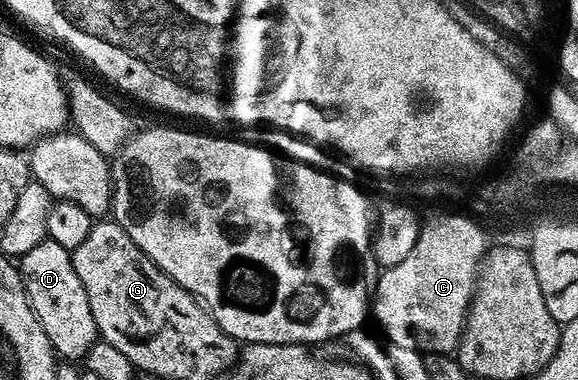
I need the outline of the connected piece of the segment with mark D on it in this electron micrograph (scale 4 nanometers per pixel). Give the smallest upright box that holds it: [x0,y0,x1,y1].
[18,238,98,362]

